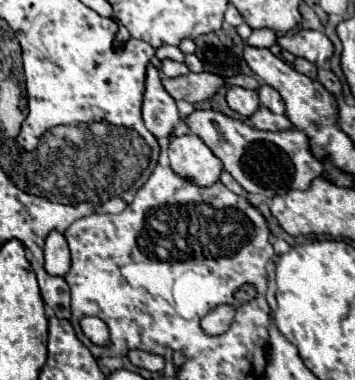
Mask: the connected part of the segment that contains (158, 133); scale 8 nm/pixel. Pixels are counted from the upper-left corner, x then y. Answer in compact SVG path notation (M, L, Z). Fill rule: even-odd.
M153 65L147 69L147 83L143 95L143 121L145 127L157 137L169 137L175 123L179 121L177 105L173 97L163 89L159 73Z

